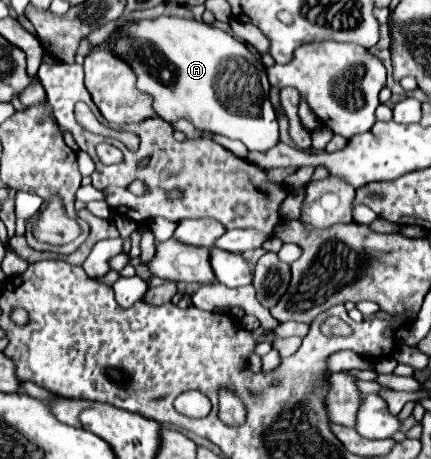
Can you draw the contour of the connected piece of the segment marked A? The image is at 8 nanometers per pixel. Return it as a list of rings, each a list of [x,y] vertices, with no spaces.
[[[161,16],[157,20],[141,20],[121,28],[121,32],[123,36],[111,50],[123,60],[127,60],[131,68],[135,68],[137,88],[153,96],[153,108],[159,118],[171,124],[181,118],[187,118],[199,130],[209,130],[233,140],[241,140],[249,150],[259,152],[265,152],[279,142],[277,118],[269,100],[267,68],[263,66],[261,56],[249,50],[245,42],[237,40],[235,36],[229,36],[227,32],[211,24],[171,16]]]

